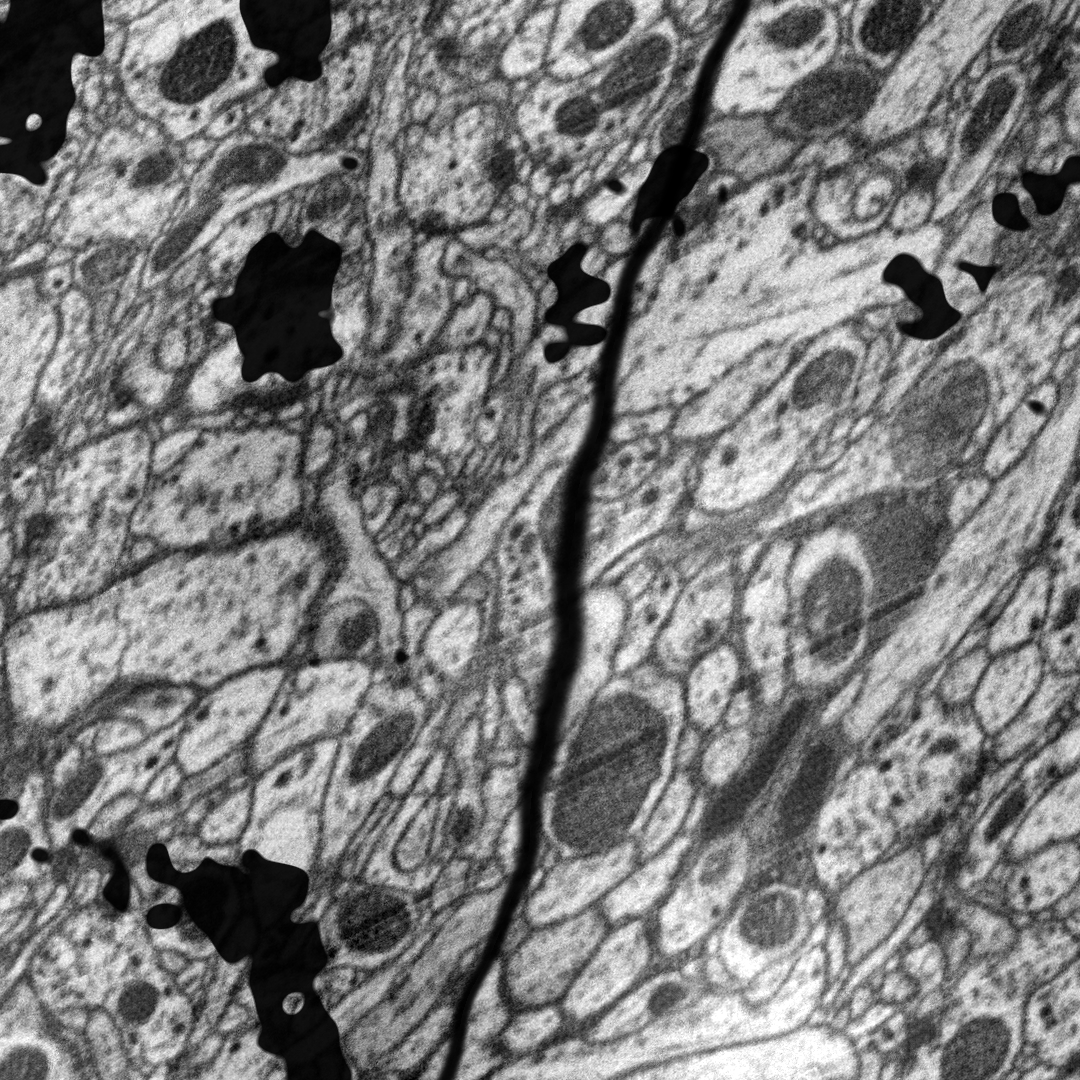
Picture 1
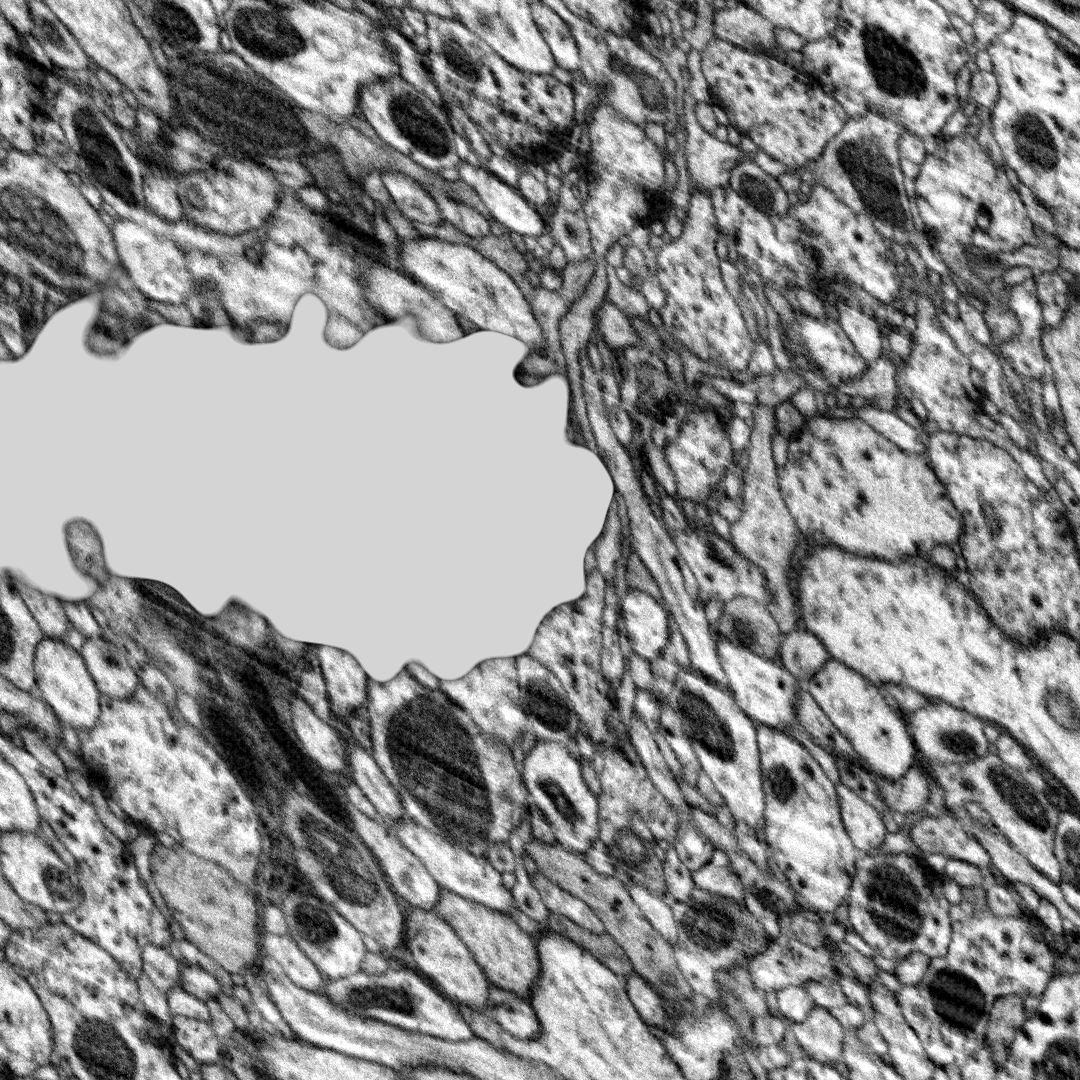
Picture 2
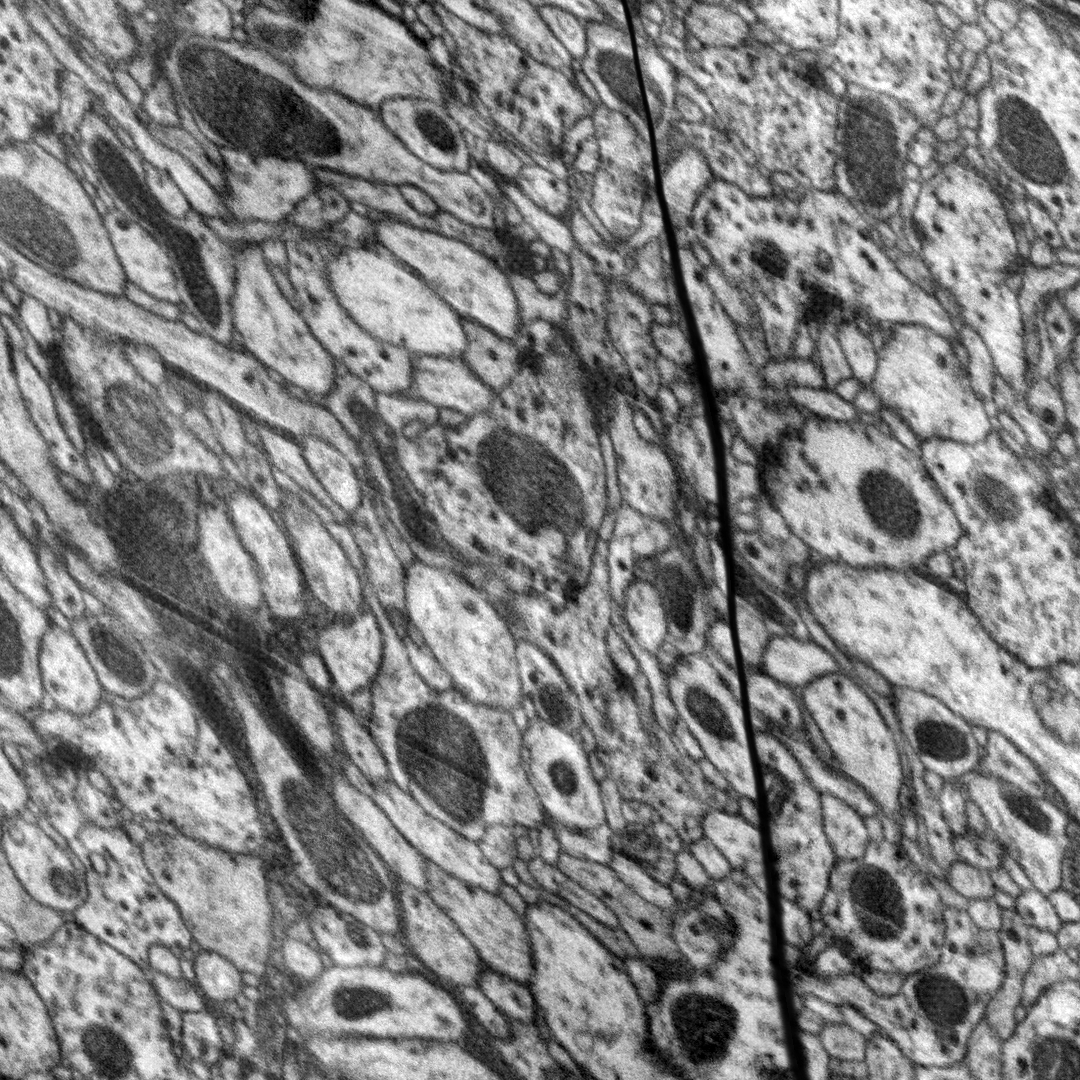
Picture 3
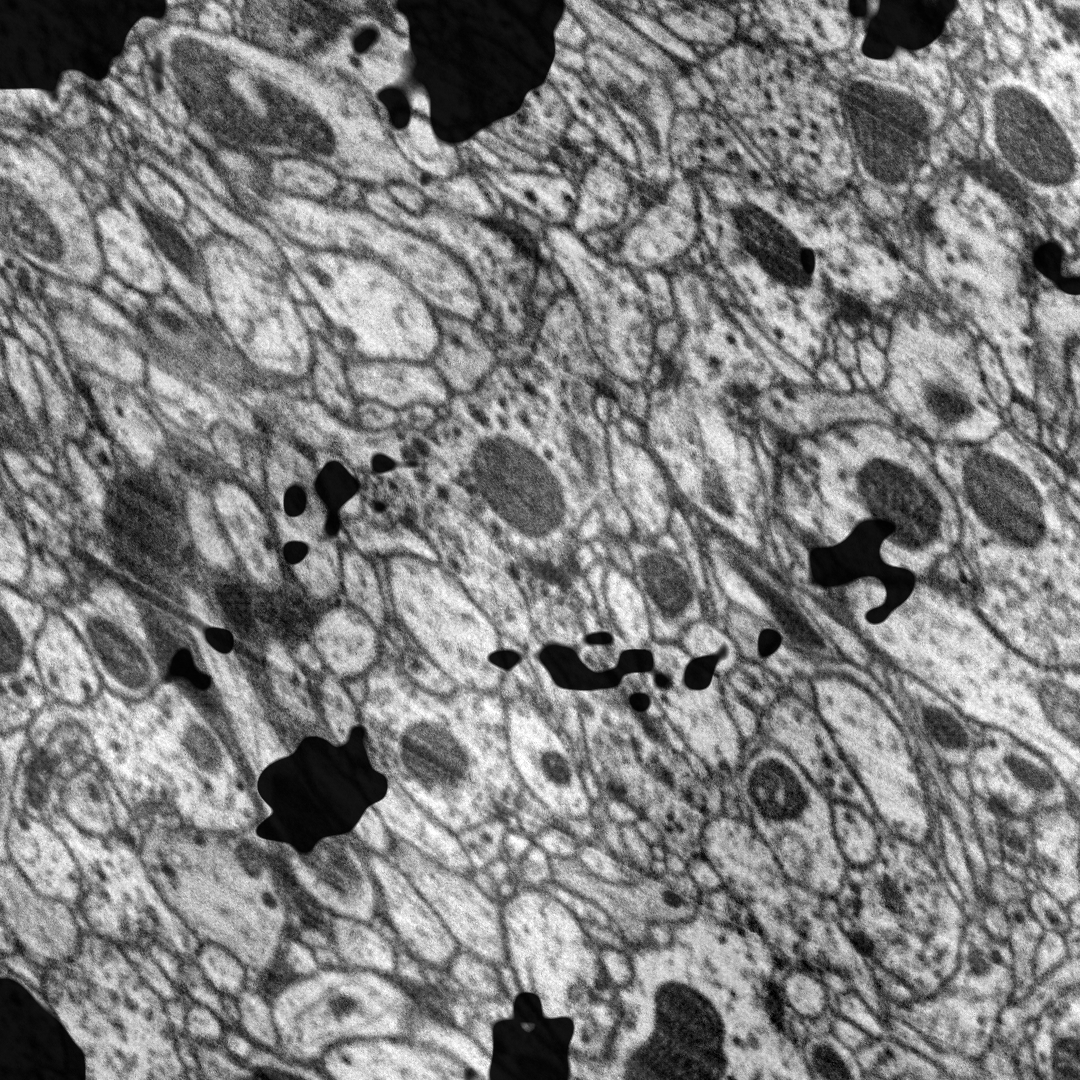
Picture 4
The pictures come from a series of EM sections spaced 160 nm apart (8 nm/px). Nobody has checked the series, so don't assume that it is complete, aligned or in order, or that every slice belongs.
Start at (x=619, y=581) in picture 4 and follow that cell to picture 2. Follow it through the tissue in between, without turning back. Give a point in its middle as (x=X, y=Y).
(x=646, y=623)

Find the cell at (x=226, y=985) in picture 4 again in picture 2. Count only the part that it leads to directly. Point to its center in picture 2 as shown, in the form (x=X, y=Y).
(x=203, y=985)

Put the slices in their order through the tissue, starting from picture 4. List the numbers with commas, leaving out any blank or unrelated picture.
4, 3, 2, 1

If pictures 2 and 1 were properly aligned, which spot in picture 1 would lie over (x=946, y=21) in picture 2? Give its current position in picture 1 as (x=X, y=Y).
(x=140, y=23)

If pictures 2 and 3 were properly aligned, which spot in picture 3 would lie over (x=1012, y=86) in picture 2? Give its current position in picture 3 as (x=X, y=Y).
(x=1007, y=87)

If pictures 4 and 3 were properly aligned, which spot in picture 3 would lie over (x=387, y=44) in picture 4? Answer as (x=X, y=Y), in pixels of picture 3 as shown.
(x=396, y=42)

